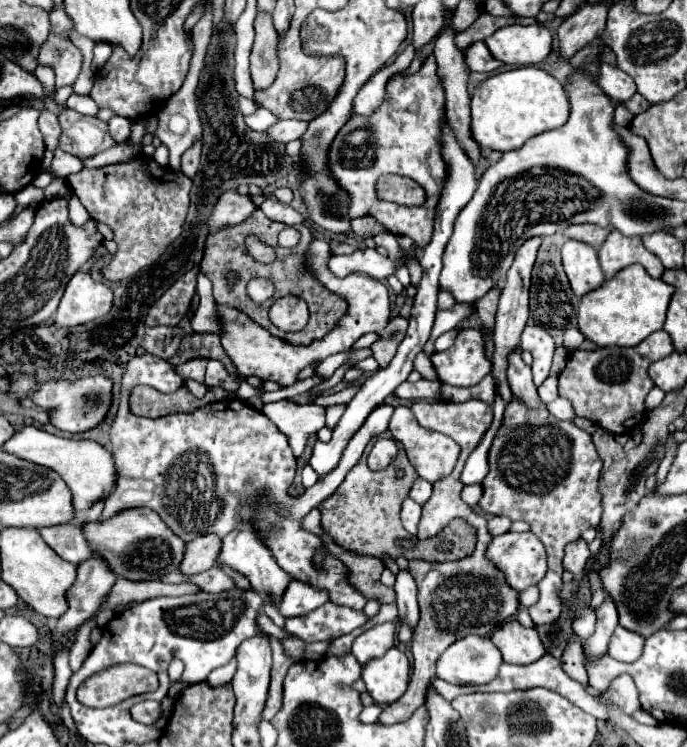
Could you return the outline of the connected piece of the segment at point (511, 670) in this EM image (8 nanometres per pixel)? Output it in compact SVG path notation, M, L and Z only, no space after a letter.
M545 654L543 658L539 658L537 662L533 664L527 664L527 666L515 666L515 664L503 664L501 670L499 670L499 676L485 684L485 686L453 686L453 684L447 684L439 678L433 680L433 686L435 690L439 690L439 694L445 698L445 700L453 700L455 696L459 694L469 694L469 692L511 692L511 690L529 690L529 688L547 688L547 690L553 690L561 696L565 696L569 702L573 702L575 706L579 706L583 712L599 718L599 720L607 720L607 708L605 704L597 702L597 698L589 698L589 694L585 694L583 686L579 682L575 682L569 674L565 674L565 670L561 668L561 662L557 658L553 658L551 654Z

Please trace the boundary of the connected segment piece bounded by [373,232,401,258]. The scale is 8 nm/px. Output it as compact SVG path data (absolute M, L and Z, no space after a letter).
M390 232L378 234L373 238L373 242L375 242L375 246L383 246L391 254L391 258L397 258L401 254L401 248L397 244L397 237Z

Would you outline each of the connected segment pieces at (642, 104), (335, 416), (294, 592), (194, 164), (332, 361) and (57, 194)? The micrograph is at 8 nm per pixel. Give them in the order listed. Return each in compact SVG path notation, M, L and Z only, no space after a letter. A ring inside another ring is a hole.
M636 93L631 99L622 103L633 115L645 112L652 105L649 104L639 93Z
M329 406L327 408L327 422L325 422L325 426L329 428L329 430L333 430L335 426L337 426L337 422L339 422L339 418L341 418L341 414L345 412L345 406Z
M291 580L289 586L287 586L287 590L281 596L279 612L285 618L303 616L303 614L319 608L325 602L329 602L329 594L325 594L325 592L309 586L307 582Z
M195 140L193 146L183 152L183 156L181 156L181 170L183 170L185 176L193 178L197 174L199 166L201 166L201 151L202 141Z
M341 352L341 354L335 354L335 356L329 356L329 358L325 358L319 366L317 366L317 376L321 376L323 380L327 380L341 364L345 364L347 362L347 356L345 356L345 352Z
M63 178L53 180L47 188L45 188L45 198L65 198L67 192L67 182Z

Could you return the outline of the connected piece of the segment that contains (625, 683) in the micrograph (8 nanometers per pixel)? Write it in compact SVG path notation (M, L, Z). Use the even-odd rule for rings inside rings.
M621 674L617 680L613 680L609 692L605 692L603 698L609 700L611 704L617 704L621 710L625 710L625 714L633 714L641 708L639 698L637 698L637 688L631 676L627 674Z

